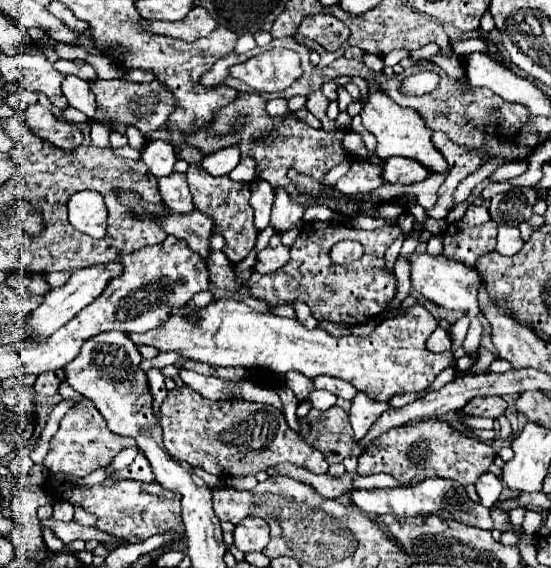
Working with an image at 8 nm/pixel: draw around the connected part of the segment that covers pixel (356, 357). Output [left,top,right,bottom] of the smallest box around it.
[130,299,456,401]

